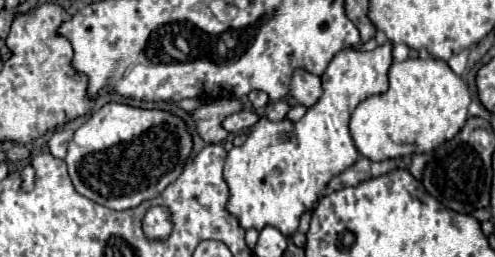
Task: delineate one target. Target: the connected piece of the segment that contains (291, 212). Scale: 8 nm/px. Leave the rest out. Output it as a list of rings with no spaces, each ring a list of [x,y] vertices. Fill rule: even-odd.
[[[389,41],[365,53],[341,51],[321,75],[323,95],[307,109],[299,123],[289,119],[269,121],[261,117],[251,127],[247,141],[229,151],[223,169],[223,177],[229,185],[227,211],[245,231],[275,227],[285,237],[297,233],[301,215],[317,205],[327,183],[357,163],[359,151],[349,133],[349,119],[361,101],[387,89],[391,61]],[[275,151],[279,151],[277,157]]]

